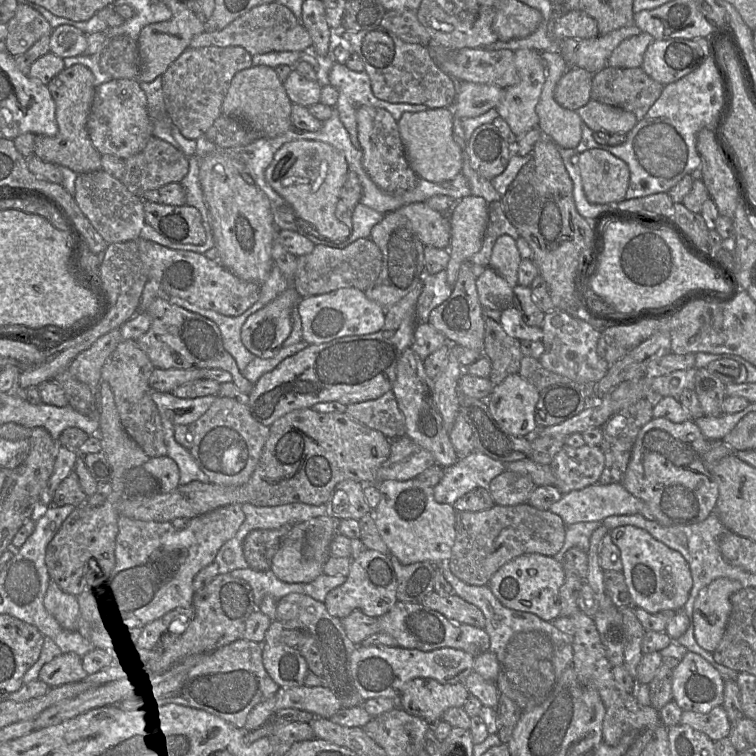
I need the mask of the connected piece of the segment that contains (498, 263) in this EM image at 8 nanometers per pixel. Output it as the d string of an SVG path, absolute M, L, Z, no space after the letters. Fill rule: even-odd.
M508 235L498 237L492 249L489 266L503 277L512 289L518 285L520 262L516 241Z

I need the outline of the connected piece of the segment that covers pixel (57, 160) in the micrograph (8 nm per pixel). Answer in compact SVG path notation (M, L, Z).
M81 64L65 67L51 79L47 87L56 105L58 133L55 136L36 135L34 155L45 162L67 167L77 174L102 170L102 154L93 146L87 130L95 91L93 73Z

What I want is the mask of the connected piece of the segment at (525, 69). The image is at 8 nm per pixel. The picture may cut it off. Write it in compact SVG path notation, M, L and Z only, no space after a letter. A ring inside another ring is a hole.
M518 49L514 51L514 63L519 75L519 81L504 89L502 98L495 109L498 116L508 124L511 131L519 138L538 125L536 105L545 80L545 64L540 52L532 49Z

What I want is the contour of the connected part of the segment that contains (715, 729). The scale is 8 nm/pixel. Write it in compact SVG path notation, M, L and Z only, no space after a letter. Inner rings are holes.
M717 706L707 714L683 711L680 723L706 734L713 742L728 737L732 724L723 706Z

